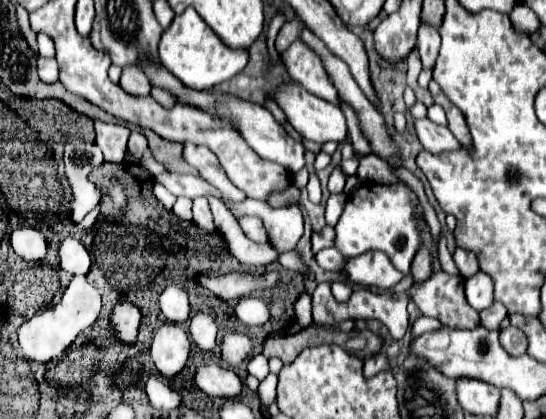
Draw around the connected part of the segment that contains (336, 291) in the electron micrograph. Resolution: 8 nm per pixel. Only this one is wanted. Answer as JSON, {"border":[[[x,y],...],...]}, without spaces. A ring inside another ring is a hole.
{"border":[[[342,281],[332,283],[332,295],[338,303],[346,303],[353,292],[352,286]]]}

